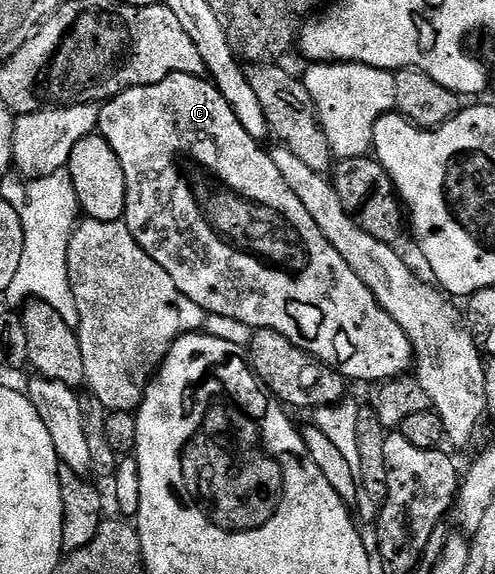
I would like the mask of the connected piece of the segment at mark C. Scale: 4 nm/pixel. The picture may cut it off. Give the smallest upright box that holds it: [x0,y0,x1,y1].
[99,75,413,385]

